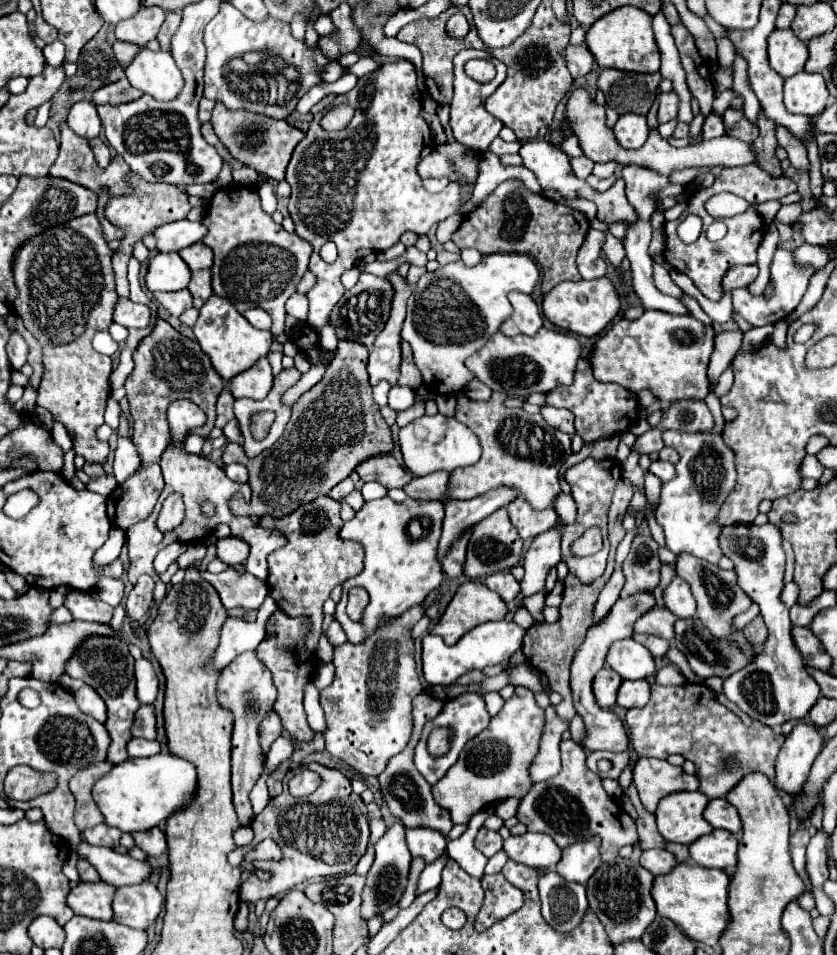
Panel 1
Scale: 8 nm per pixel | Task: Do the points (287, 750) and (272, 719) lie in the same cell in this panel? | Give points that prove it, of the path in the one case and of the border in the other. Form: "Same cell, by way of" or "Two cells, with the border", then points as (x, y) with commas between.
Two cells, with the border (266, 760), (268, 758), (268, 752), (270, 751), (271, 745), (281, 736)

